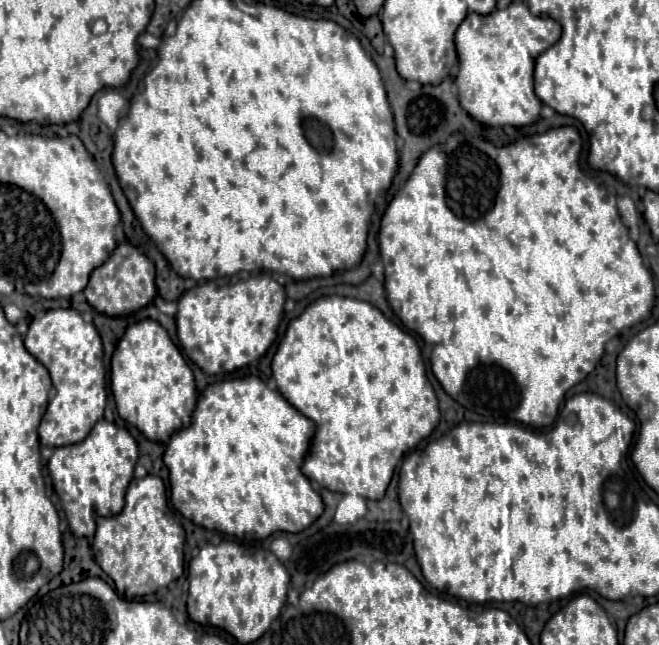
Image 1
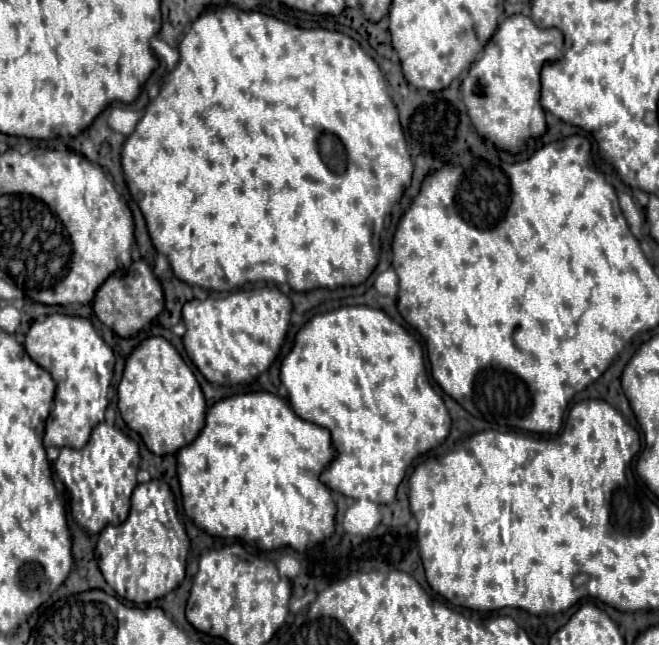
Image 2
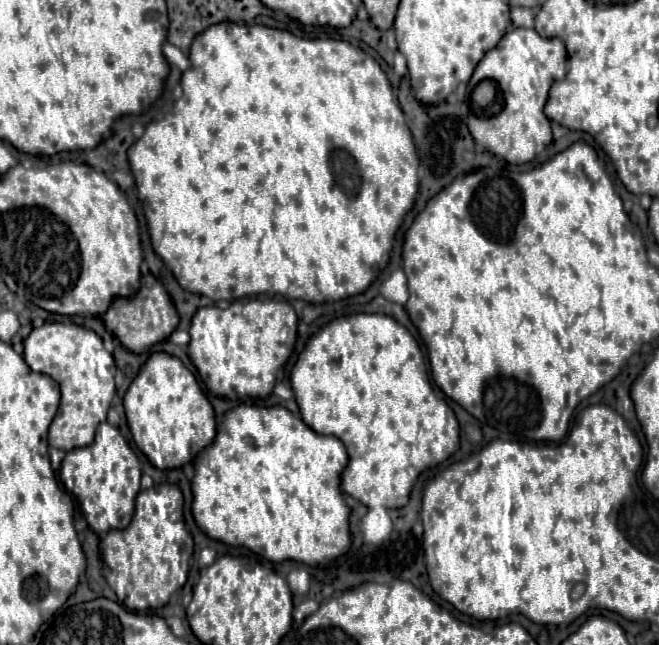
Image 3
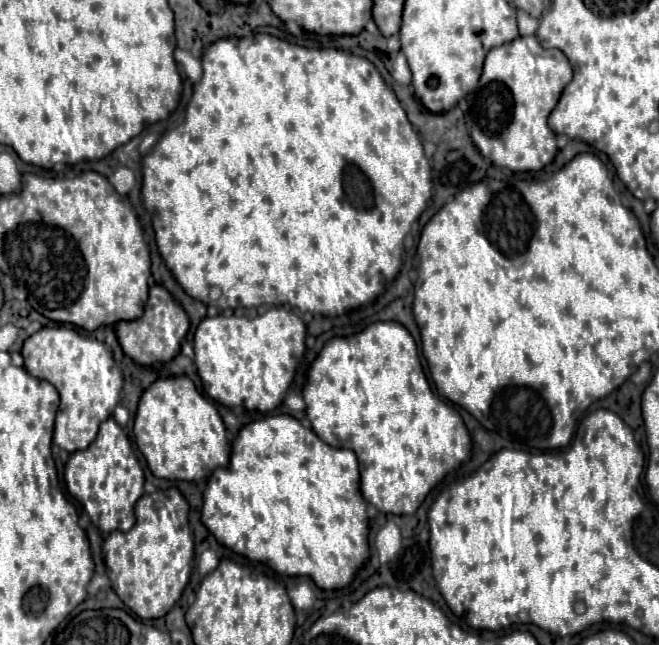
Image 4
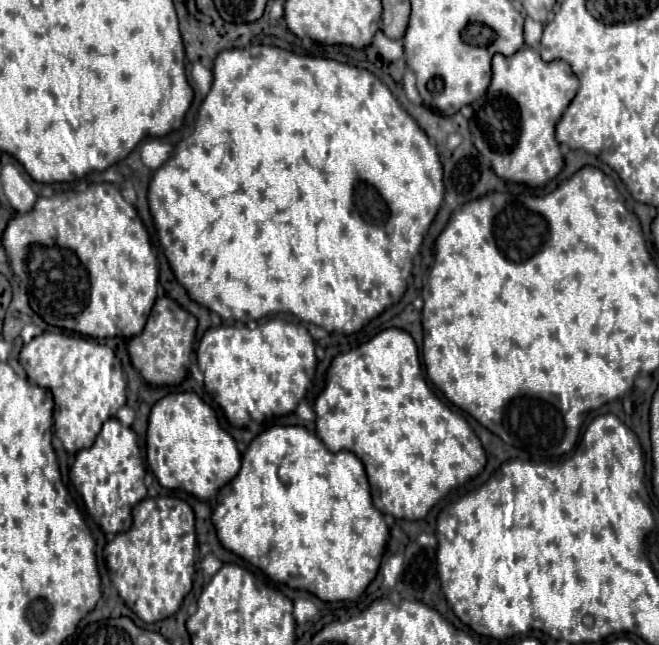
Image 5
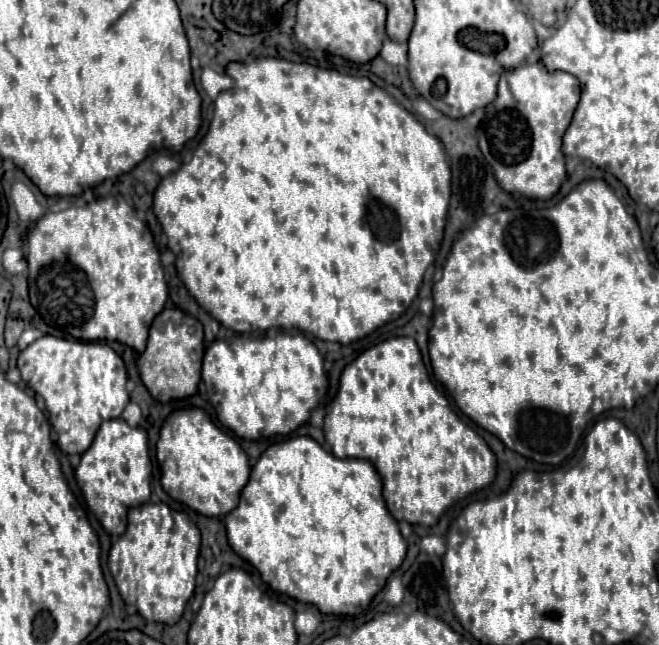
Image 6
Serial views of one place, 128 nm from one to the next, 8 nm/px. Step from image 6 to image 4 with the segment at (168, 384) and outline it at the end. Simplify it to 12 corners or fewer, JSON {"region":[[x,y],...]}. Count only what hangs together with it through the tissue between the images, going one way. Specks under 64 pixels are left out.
{"region":[[152,284],[144,314],[114,324],[138,364],[166,362],[190,328],[182,306]]}

